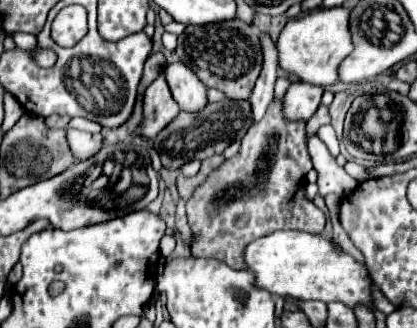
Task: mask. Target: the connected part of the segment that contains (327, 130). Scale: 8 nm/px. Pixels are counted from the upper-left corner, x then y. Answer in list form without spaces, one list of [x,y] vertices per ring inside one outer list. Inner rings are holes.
[[[323,125],[323,127],[319,127],[317,135],[319,135],[319,139],[329,147],[331,155],[337,157],[337,155],[339,155],[339,141],[337,141],[337,135],[335,135],[335,131],[331,129],[331,125]]]

